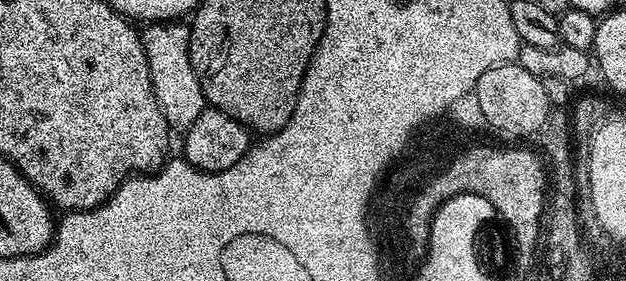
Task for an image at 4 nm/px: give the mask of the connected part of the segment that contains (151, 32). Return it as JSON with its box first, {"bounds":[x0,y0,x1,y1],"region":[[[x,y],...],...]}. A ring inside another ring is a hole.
{"bounds":[140,21,206,129],"region":[[[153,21],[140,31],[141,46],[149,62],[150,80],[153,82],[154,96],[165,115],[166,122],[173,129],[190,128],[206,107],[203,88],[192,68],[189,50],[190,27],[177,21]]]}

